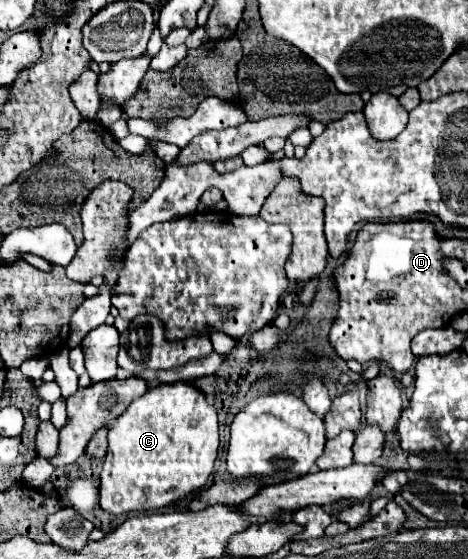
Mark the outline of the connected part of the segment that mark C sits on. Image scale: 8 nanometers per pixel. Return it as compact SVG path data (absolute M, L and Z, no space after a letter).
M187 382L149 388L147 394L137 398L109 428L109 450L101 470L99 506L119 516L175 504L207 484L217 448L217 412L197 388Z

